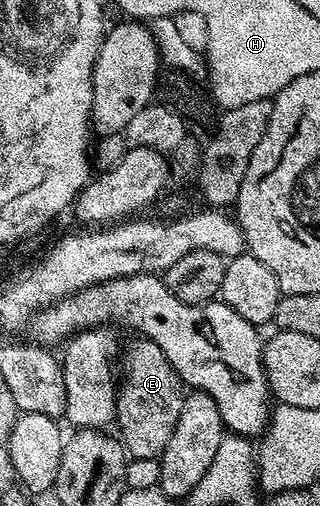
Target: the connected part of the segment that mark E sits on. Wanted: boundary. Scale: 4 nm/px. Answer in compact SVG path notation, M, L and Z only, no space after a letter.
M142 335L134 339L136 341L125 345L121 353L123 378L117 381L114 424L119 425L117 436L128 454L132 458L149 460L162 457L173 435L173 427L177 427L185 386L179 380L177 371L173 371L169 359L165 359L165 351L161 351L157 343Z

